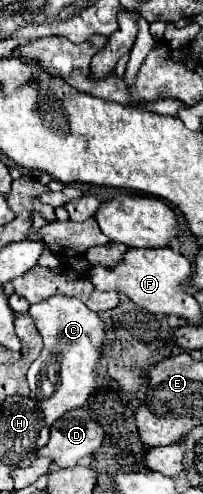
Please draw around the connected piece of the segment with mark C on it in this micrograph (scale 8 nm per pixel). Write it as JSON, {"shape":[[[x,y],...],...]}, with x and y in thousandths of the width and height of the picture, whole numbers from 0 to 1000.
{"shape":[[[266,597],[207,613],[148,617],[148,642],[167,646],[167,658],[217,690],[197,723],[138,747],[148,808],[207,828],[227,860],[256,864],[256,856],[325,832],[404,824],[473,787],[463,751],[512,690],[512,654],[493,638],[443,630],[404,609],[305,597]]]}

